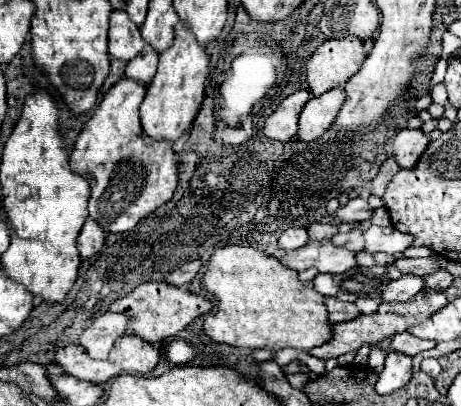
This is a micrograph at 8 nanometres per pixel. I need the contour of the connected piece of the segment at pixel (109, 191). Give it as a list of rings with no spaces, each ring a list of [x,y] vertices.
[[[147,43],[141,53],[127,63],[125,75],[133,79],[121,77],[111,89],[105,91],[93,117],[83,125],[71,153],[77,173],[85,173],[85,177],[89,177],[89,215],[105,231],[131,231],[143,217],[151,215],[159,205],[169,201],[177,187],[179,163],[177,153],[173,151],[173,141],[149,139],[143,133],[139,119],[139,103],[143,101],[147,89],[145,83],[153,79],[155,69],[157,51]]]

